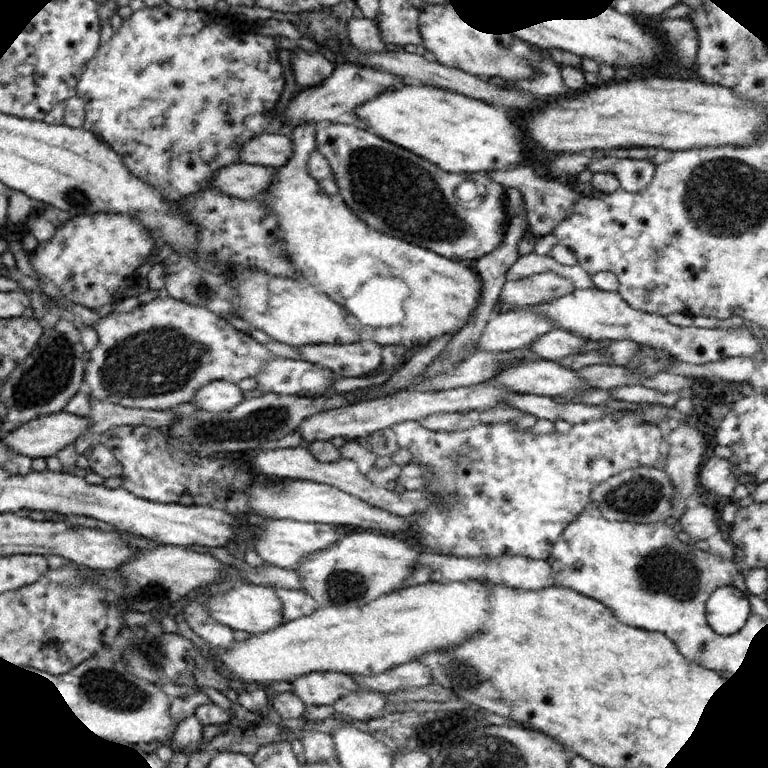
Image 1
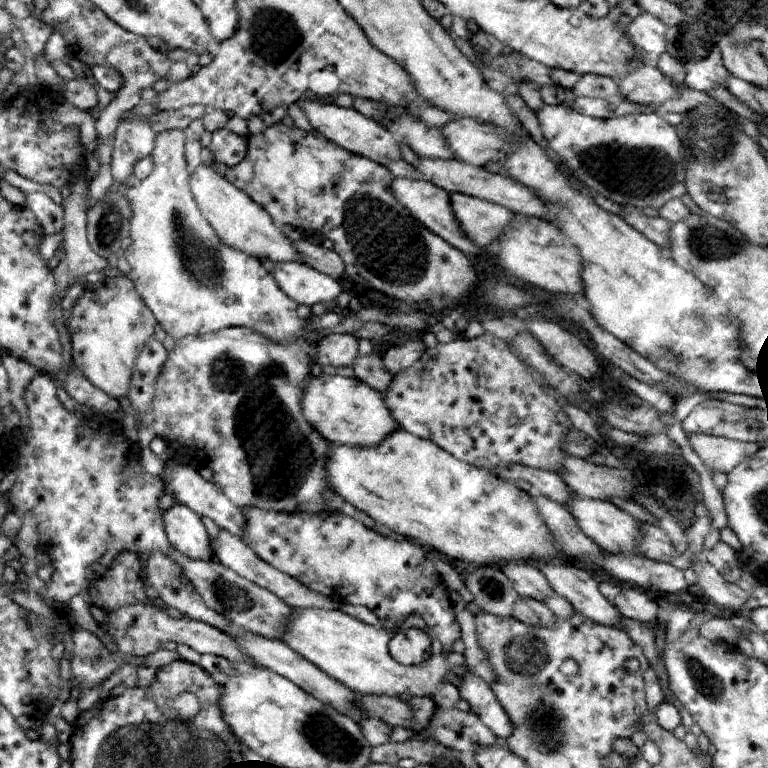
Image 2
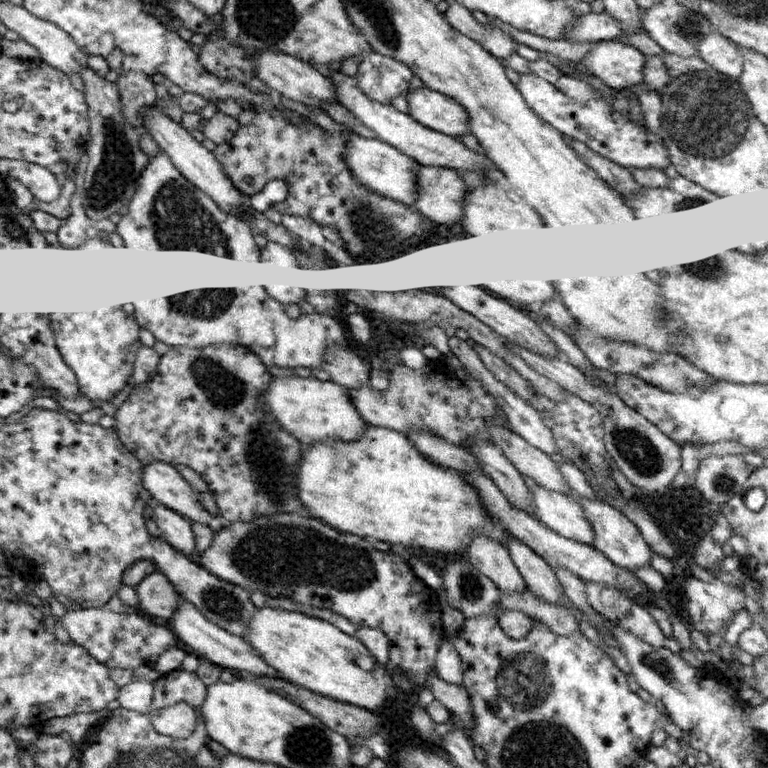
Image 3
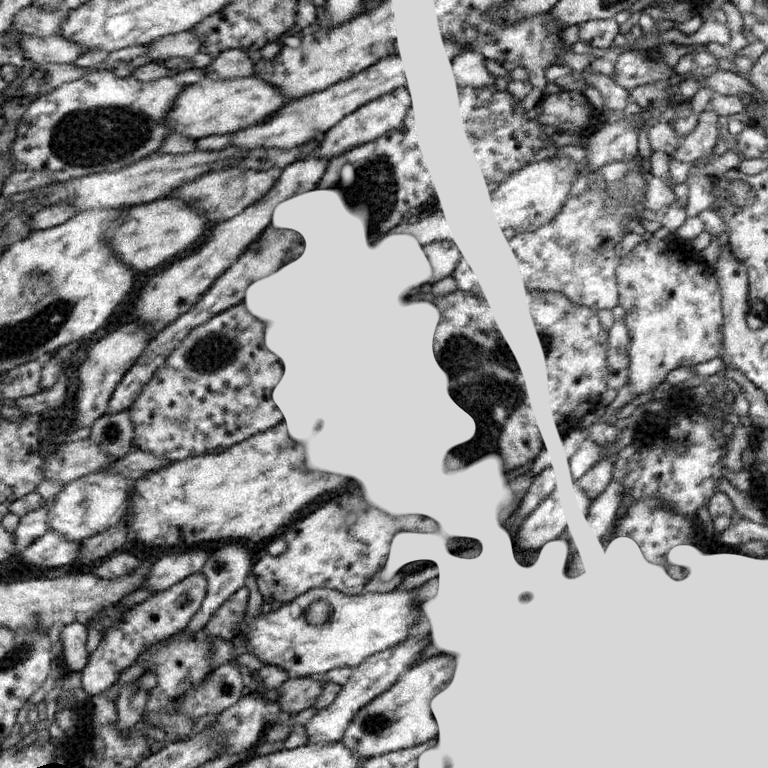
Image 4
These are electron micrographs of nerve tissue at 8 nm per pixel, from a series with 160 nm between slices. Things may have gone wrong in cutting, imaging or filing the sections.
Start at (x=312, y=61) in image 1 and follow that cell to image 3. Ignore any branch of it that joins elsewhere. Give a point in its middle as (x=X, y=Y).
(x=156, y=597)

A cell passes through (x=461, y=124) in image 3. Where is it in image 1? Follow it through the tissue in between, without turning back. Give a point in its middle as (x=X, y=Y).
(x=253, y=608)

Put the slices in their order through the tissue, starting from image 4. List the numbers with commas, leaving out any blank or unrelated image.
4, 2, 3, 1

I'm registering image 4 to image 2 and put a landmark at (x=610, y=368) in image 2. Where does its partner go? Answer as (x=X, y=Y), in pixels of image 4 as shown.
(x=128, y=333)

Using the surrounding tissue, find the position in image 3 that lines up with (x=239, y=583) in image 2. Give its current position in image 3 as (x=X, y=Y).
(x=240, y=598)

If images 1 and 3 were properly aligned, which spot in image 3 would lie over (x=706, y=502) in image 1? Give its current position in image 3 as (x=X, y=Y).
(x=710, y=505)

